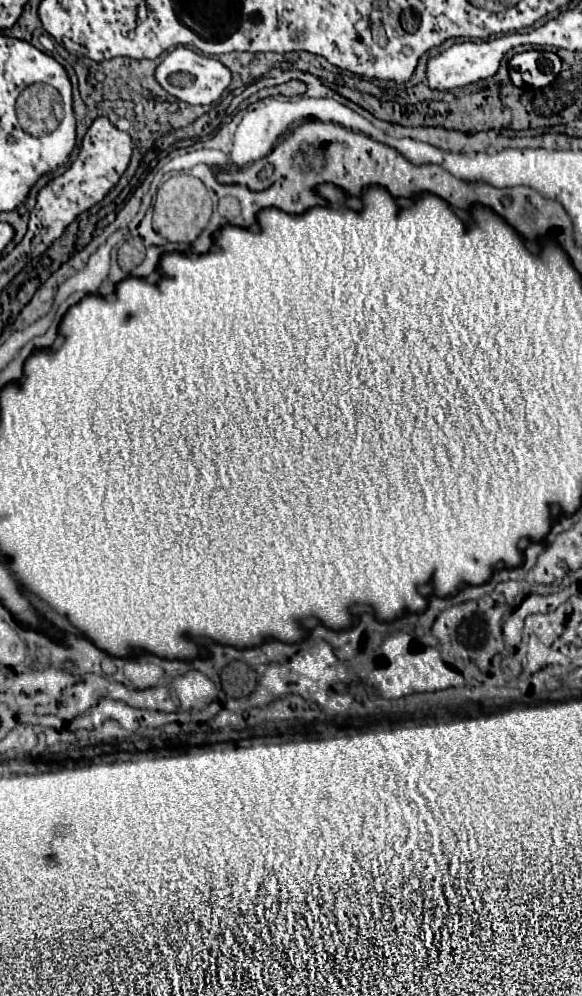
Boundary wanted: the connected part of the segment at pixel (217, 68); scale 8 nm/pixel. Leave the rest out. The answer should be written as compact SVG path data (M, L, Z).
M175 48L155 70L155 80L175 98L187 104L213 104L231 82L231 72L215 58L203 56L189 48Z

